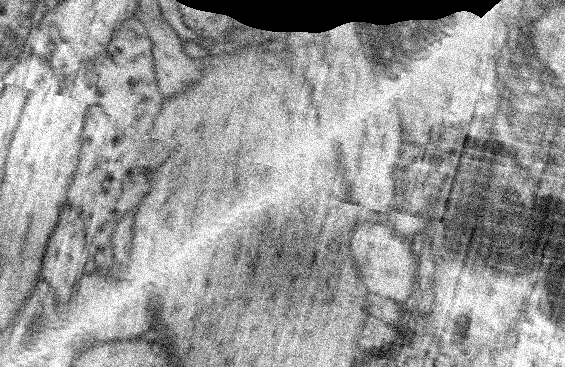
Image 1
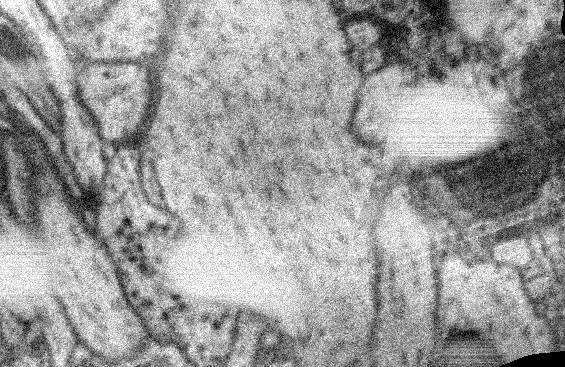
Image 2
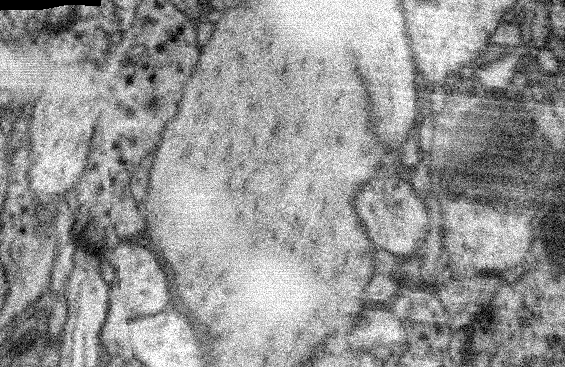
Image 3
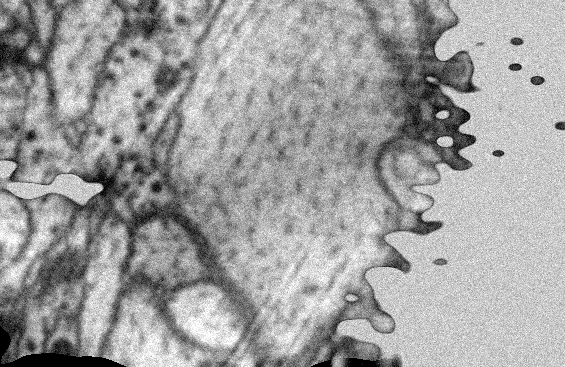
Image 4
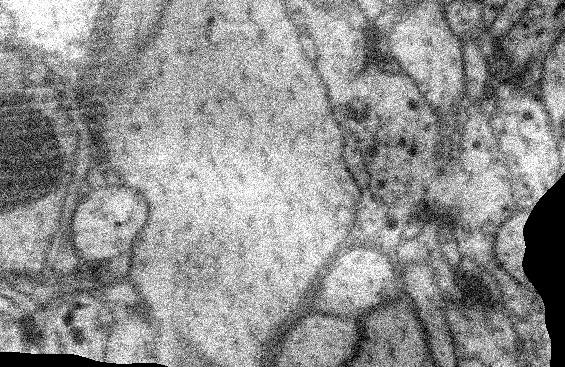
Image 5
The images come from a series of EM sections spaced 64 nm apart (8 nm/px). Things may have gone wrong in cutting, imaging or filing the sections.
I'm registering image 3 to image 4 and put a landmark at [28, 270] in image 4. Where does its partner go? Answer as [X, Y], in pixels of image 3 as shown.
[8, 329]

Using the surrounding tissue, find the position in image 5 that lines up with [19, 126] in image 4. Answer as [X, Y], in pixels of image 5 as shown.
[507, 150]

